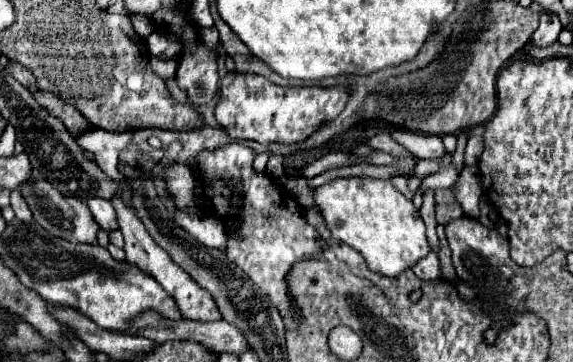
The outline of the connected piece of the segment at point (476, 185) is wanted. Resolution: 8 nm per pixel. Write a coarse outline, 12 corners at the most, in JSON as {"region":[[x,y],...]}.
{"region":[[464,167],[454,185],[464,215],[478,219],[482,195],[476,167]]}

